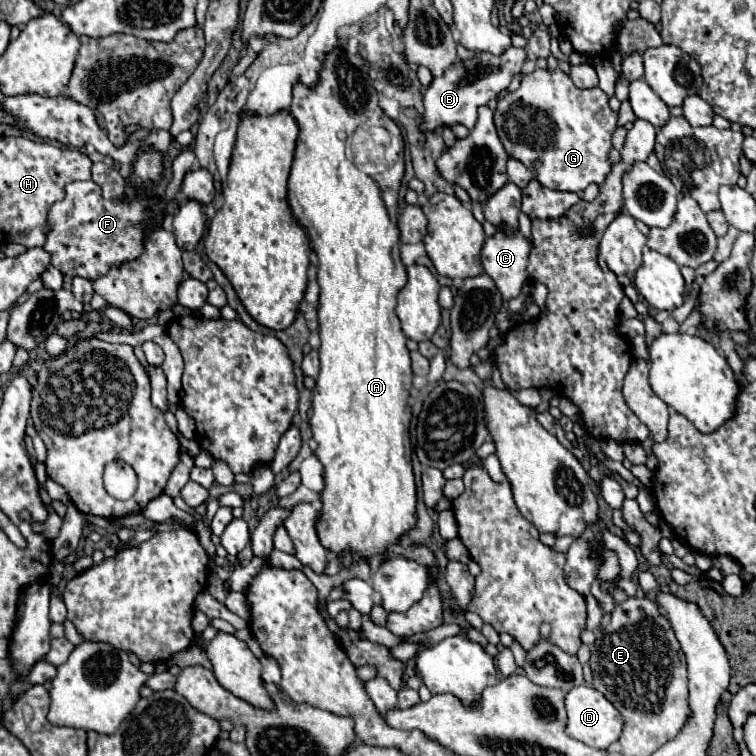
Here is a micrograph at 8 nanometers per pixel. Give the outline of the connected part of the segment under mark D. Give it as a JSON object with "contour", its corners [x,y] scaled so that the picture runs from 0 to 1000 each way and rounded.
{"contour":[[[762,907],[749,918],[749,942],[751,942],[751,958],[749,958],[749,968],[783,987],[791,992],[802,992],[810,981],[817,979],[820,968],[823,968],[823,947],[820,942],[786,910],[780,907]]]}

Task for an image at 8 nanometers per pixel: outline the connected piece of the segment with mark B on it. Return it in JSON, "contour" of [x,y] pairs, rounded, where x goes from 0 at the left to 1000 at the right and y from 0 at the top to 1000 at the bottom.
{"contour":[[[675,61],[667,71],[653,74],[640,69],[638,74],[622,79],[619,85],[606,85],[598,87],[585,103],[574,103],[571,111],[561,122],[561,140],[563,140],[563,153],[558,161],[558,172],[571,172],[571,169],[585,169],[587,164],[601,167],[601,164],[614,164],[616,169],[624,169],[632,156],[632,140],[646,138],[646,132],[659,130],[661,122],[672,116],[677,108],[677,101],[688,95],[690,85],[696,79],[696,63],[683,63]]]}

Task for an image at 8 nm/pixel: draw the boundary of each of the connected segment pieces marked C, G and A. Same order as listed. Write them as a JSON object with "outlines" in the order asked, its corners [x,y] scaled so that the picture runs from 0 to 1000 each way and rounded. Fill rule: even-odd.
{"outlines":[[[[685,304],[677,310],[656,307],[640,320],[638,352],[653,370],[667,399],[683,394],[698,370],[696,349],[701,328],[701,320]]],[[[709,90],[696,98],[683,122],[659,130],[653,146],[653,164],[672,206],[688,212],[696,222],[704,217],[717,246],[762,257],[780,243],[796,246],[810,225],[804,201],[810,198],[815,161],[817,148],[804,140],[804,127],[794,116],[762,116],[741,90]]],[[[452,58],[450,63],[439,63],[426,85],[423,93],[423,103],[415,114],[405,114],[405,111],[389,111],[389,130],[386,130],[386,140],[384,140],[384,151],[389,153],[389,159],[394,161],[397,177],[394,177],[394,188],[392,188],[392,204],[389,204],[389,217],[386,217],[386,228],[381,235],[381,270],[386,275],[386,283],[392,288],[392,294],[405,304],[413,328],[421,339],[421,376],[423,376],[423,402],[421,402],[421,423],[423,423],[423,495],[418,500],[418,513],[415,519],[415,529],[413,529],[413,553],[410,553],[410,566],[413,566],[413,577],[421,585],[418,593],[418,606],[426,611],[429,616],[429,648],[423,651],[423,661],[426,661],[426,672],[418,688],[418,706],[423,712],[423,720],[442,730],[442,733],[466,733],[468,743],[474,741],[484,741],[489,743],[495,735],[511,735],[516,730],[516,722],[521,722],[537,704],[542,704],[550,696],[550,638],[548,638],[548,624],[545,624],[545,587],[542,587],[542,553],[545,553],[545,542],[540,534],[542,526],[542,513],[545,513],[545,487],[542,487],[542,463],[537,460],[537,444],[529,434],[529,423],[524,418],[524,392],[526,386],[534,381],[537,376],[537,352],[529,344],[529,304],[526,299],[516,291],[511,270],[505,265],[505,254],[500,241],[492,233],[503,233],[513,225],[519,225],[526,212],[534,212],[534,188],[530,179],[529,169],[521,159],[513,156],[505,143],[503,143],[503,122],[495,116],[495,101],[489,93],[489,85],[474,71],[474,69],[460,69],[460,61]],[[467,175],[462,181],[462,189],[466,192],[470,202],[468,216],[478,222],[474,225],[455,204],[455,185],[456,177]]]]}

